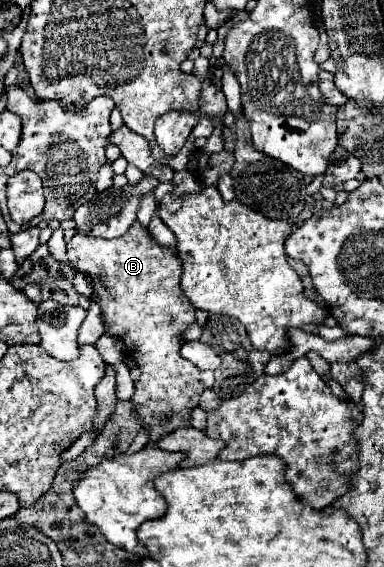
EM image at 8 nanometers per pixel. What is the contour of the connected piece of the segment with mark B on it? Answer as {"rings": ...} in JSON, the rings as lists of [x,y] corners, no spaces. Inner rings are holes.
{"rings":[[[135,222],[127,230],[127,234],[113,238],[113,240],[93,238],[93,236],[77,232],[67,242],[67,260],[69,260],[69,266],[75,272],[83,272],[91,280],[91,288],[93,288],[91,300],[97,302],[99,308],[101,308],[105,334],[119,338],[125,346],[125,350],[139,364],[141,378],[135,382],[133,402],[139,406],[137,414],[141,416],[143,430],[149,432],[151,440],[157,440],[161,434],[167,434],[169,430],[187,426],[191,410],[197,406],[203,386],[199,382],[199,370],[189,360],[183,360],[181,354],[179,354],[179,348],[183,344],[181,336],[183,336],[185,328],[191,322],[195,322],[195,316],[193,316],[195,308],[185,298],[185,294],[179,286],[179,280],[181,280],[181,274],[183,274],[179,258],[171,250],[161,248],[149,236],[147,228],[143,228],[141,224]]]}

